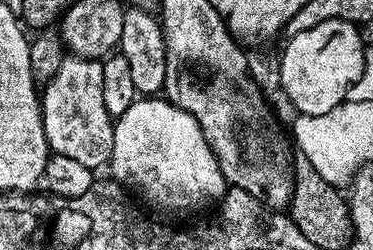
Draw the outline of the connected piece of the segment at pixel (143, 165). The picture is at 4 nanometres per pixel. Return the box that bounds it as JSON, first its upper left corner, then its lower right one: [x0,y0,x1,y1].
[110,97,229,215]

